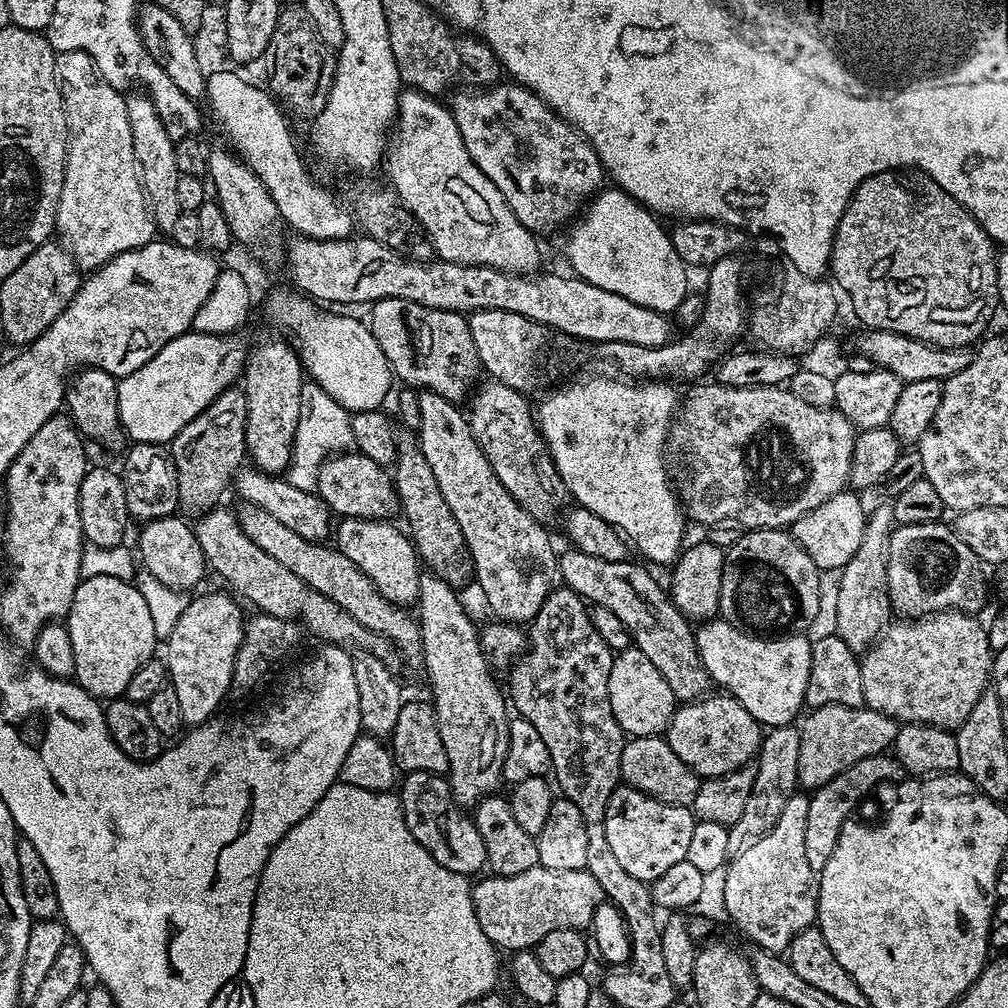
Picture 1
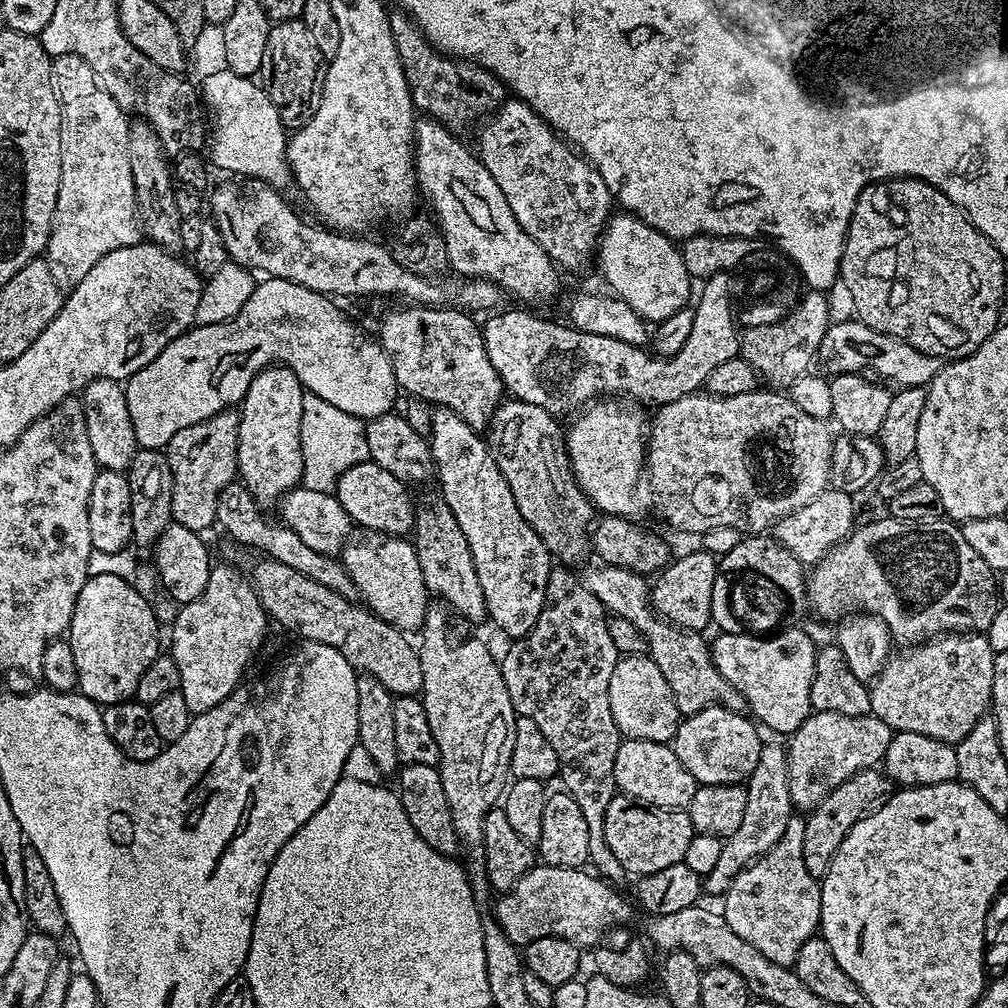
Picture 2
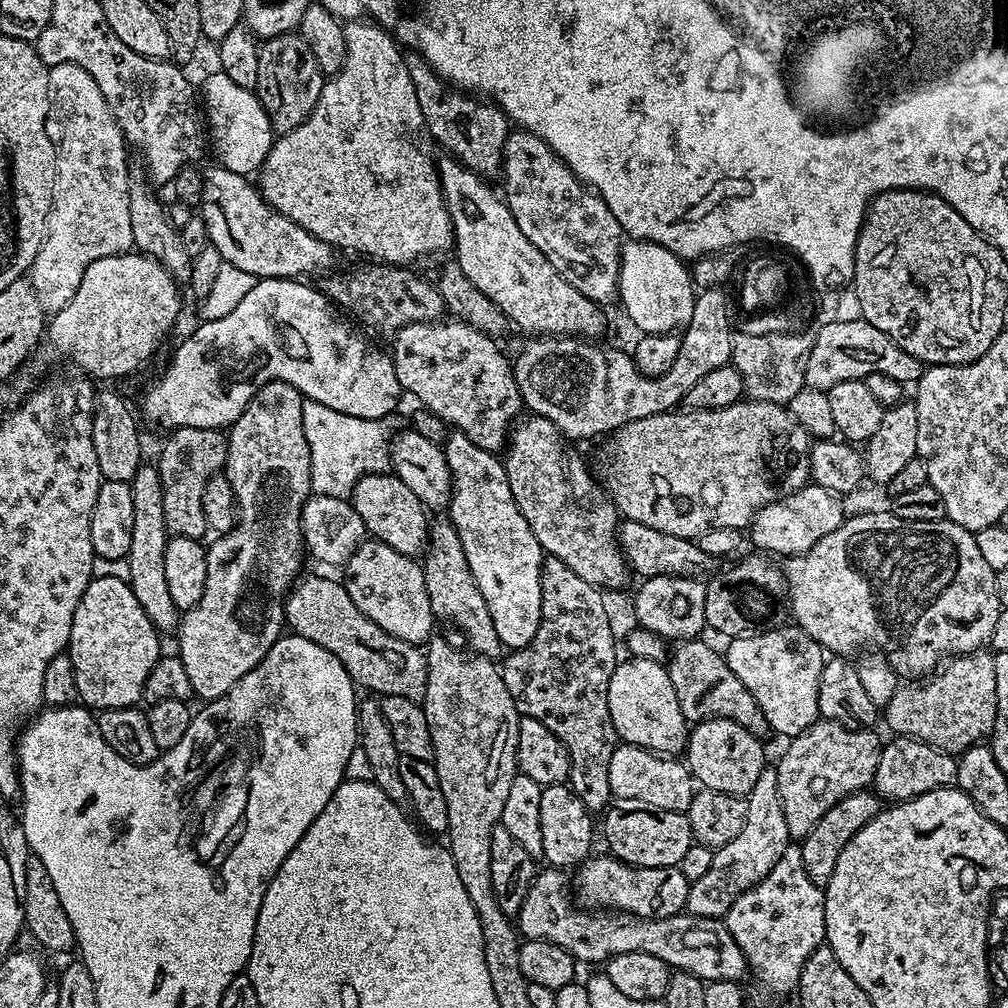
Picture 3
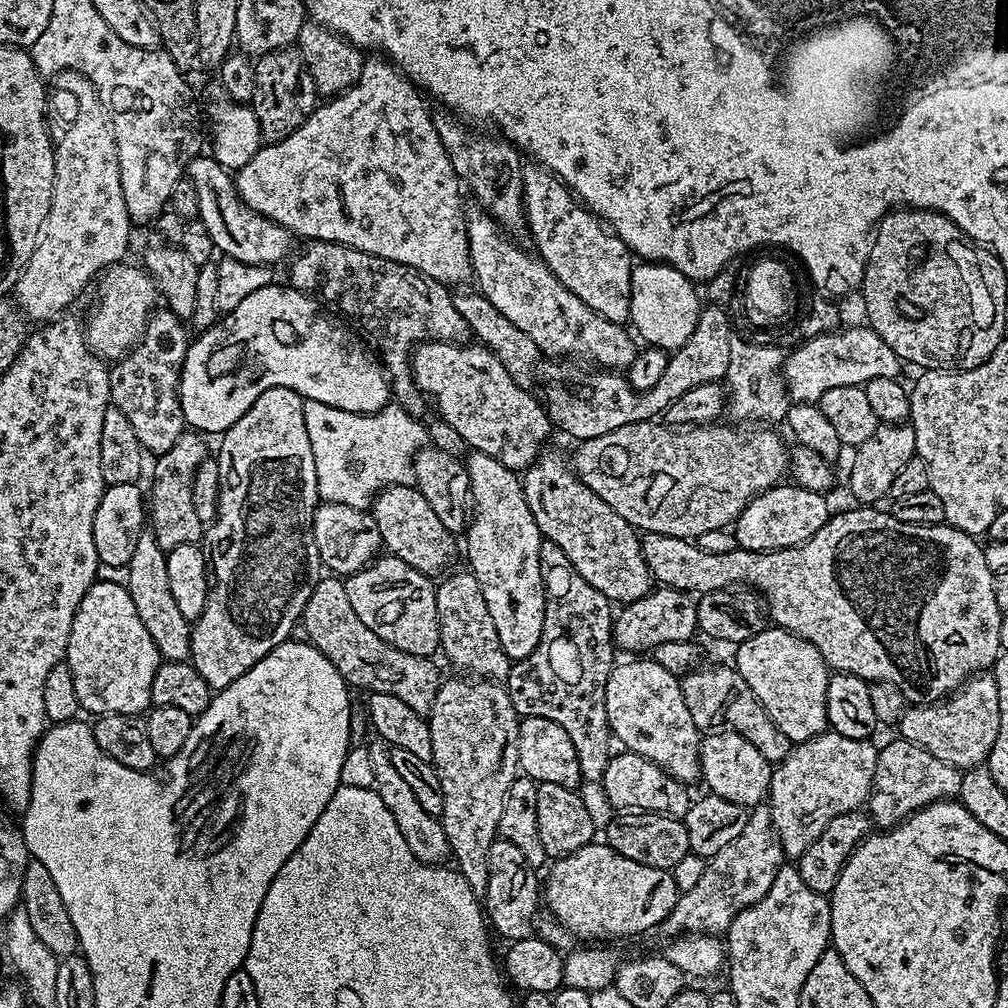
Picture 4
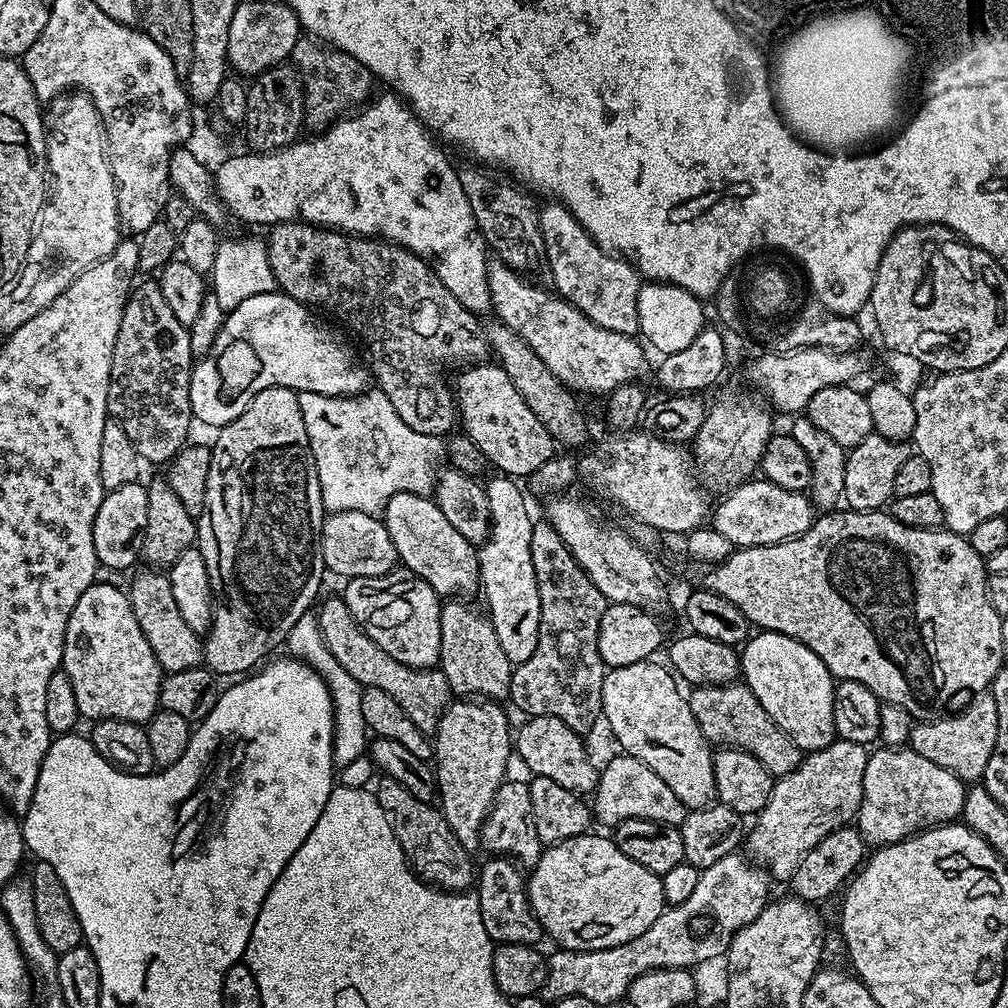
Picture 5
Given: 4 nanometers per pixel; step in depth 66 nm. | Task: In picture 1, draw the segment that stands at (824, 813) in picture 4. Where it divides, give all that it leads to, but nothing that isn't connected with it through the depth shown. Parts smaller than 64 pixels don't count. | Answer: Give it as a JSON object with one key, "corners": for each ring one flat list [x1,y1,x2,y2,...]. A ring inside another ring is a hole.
{"corners":[[822,706,811,709,799,725,800,745,798,746,798,784,801,789,821,788,830,778,842,774,854,762,867,756,887,753,895,745,900,724,893,716,876,712,873,708,851,708,850,706]]}

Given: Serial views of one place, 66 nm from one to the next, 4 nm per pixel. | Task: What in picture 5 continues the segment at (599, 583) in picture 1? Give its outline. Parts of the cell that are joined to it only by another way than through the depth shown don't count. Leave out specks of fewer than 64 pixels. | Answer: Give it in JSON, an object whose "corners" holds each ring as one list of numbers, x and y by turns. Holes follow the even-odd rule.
{"corners":[[743,682,730,684,702,684,687,693,688,705,702,730,702,734,713,746,731,746,750,753,773,778,790,774,800,765,800,747,766,714,762,702,754,698,748,685]]}

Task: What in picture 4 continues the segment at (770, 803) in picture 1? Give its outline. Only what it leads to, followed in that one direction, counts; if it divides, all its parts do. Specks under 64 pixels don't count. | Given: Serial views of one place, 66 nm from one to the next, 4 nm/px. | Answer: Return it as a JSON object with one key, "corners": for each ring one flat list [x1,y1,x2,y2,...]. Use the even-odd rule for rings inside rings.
{"corners":[[767,803,757,804,748,812,746,830,742,830,742,834,738,834,738,838,734,838,730,846,718,850,718,854,714,854,705,863,702,879,691,890,681,892,680,900,662,925,663,931,672,932,668,934,703,934,715,937,727,933,730,922,734,922,739,912,746,910,746,906,754,906,754,902,766,898,766,890,774,886,774,878,785,864,784,848,776,836,776,827,772,825,772,809]]}

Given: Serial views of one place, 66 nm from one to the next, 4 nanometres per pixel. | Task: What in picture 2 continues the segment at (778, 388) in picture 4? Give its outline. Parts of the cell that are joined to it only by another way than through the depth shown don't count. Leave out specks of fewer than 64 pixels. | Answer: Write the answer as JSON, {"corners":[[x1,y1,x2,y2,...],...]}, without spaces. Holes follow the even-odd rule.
{"corners":[[812,290,809,296,799,301,796,307,778,322,766,326,744,328,740,332,740,354,750,366,754,366,759,379,764,380,769,389,788,390,792,383,809,371,808,368,817,359,822,338,830,323,828,316,827,295,820,290]]}

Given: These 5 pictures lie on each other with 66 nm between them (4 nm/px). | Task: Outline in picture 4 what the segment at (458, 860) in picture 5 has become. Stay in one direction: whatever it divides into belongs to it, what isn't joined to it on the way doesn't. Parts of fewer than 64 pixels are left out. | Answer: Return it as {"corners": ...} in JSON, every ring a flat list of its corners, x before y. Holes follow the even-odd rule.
{"corners":[[379,738,373,741,373,744,367,745,367,749,370,754,370,766,374,766,372,787,375,788,378,798,382,798,382,802,386,802,386,810,394,814,394,822,398,830,402,830,402,838,406,838,406,846,410,846,410,850,416,857,423,864,443,865,451,857,452,851,450,842,446,838,446,830,440,825,440,817,432,816,424,809,422,802,418,802,418,794,414,794,414,790,410,790,410,786,403,780,402,774,394,770,389,745]]}

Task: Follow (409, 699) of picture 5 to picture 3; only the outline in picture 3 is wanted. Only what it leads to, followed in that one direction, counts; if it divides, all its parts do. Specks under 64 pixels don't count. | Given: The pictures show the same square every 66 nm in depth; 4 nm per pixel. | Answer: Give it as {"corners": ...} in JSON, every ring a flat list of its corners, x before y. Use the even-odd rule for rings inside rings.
{"corners":[[312,576,309,580,303,580,289,591,284,600,287,627,297,636,318,642,322,650,330,650,330,654,334,654,334,658,346,666,346,674,350,674,353,684,361,689,369,688,372,691,369,693,381,697,397,696,423,701,428,677,425,649,410,642,402,642,402,638,394,638,386,634,382,626,370,622,370,618,366,618,366,614,354,606,350,594,339,579,327,580,324,576]]}

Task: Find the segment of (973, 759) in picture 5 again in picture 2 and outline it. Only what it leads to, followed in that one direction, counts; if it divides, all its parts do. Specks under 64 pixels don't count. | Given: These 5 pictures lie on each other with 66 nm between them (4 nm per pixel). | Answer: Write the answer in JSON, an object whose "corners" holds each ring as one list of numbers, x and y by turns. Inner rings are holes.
{"corners":[[978,632,945,634,923,644,914,644,892,654,885,662,880,676,870,684,872,693,871,715,882,718,893,733,909,732,926,734,926,738,938,738,938,742,958,745,982,717,989,715,994,690,994,662,996,653,992,651,987,635]]}

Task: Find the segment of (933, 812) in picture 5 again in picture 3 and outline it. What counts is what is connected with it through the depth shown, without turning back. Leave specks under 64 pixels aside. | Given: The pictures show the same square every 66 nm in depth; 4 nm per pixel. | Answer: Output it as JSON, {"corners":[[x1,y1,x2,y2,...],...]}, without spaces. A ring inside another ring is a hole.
{"corners":[[896,736,881,747,874,791,881,801,899,802,935,788,947,788,956,783,956,761,957,757,951,752,940,752,926,742,908,736]]}

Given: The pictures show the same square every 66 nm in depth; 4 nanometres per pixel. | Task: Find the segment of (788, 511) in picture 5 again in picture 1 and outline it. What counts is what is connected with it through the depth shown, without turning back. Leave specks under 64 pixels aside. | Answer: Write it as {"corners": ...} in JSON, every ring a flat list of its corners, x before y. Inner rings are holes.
{"corners":[[845,490,822,502,822,506,814,506,814,510,802,514,802,518,791,524,790,531,798,546,810,554,810,562,814,562,821,573,828,574,841,570,855,558,855,552,862,544,865,521,866,515,859,505,857,493]]}

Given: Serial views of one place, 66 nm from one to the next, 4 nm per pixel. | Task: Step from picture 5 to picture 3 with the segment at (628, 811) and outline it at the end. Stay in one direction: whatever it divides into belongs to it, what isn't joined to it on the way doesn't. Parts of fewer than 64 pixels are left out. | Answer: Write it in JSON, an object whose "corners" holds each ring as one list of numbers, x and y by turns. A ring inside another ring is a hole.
{"corners":[[621,743,610,758,610,790,617,801,632,800,636,804,651,804,653,808,687,813,698,788,683,759]]}

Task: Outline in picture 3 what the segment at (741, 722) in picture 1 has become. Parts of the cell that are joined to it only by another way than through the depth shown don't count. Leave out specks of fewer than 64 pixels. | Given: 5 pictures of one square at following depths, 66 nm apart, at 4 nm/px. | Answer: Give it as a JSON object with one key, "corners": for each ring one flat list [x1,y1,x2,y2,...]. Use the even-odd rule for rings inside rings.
{"corners":[[726,718,701,720,689,731,686,763,701,789,747,798,766,766,761,737]]}

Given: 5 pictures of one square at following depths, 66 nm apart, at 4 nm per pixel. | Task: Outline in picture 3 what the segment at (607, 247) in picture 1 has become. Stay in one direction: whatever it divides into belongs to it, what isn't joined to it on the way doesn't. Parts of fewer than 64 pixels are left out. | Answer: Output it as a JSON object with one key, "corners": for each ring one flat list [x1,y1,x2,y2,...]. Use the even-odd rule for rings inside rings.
{"corners":[[629,239,620,249,620,291,619,303,624,303,624,312,632,319,632,324,644,334,662,335,675,333,688,327,690,318,694,314,694,302,698,292,692,282,689,265,679,260,670,250,649,240]]}

